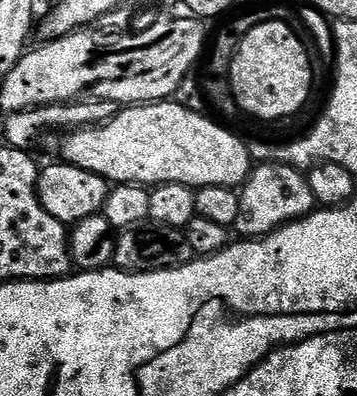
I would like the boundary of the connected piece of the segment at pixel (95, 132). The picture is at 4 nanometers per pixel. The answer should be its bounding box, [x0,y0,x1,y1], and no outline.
[59,99,253,191]

